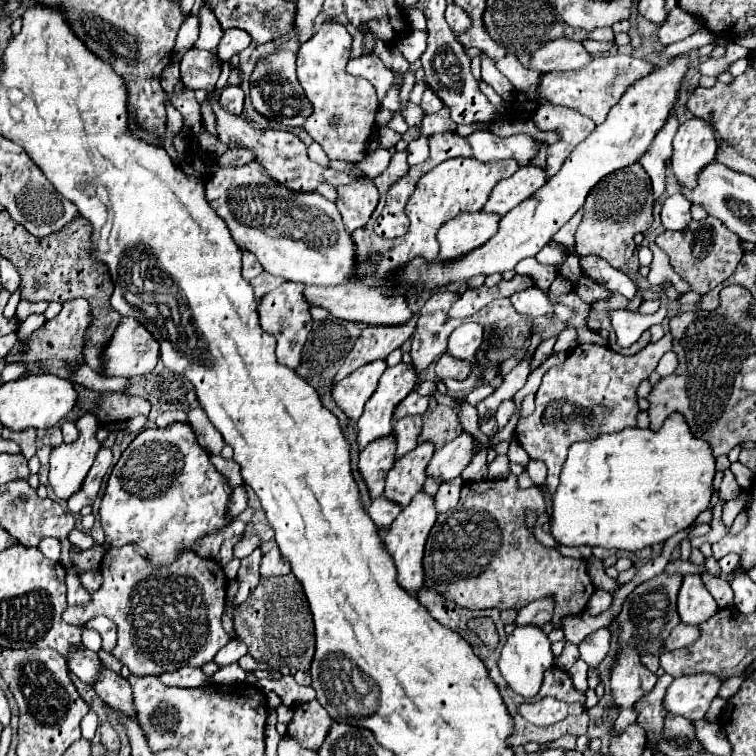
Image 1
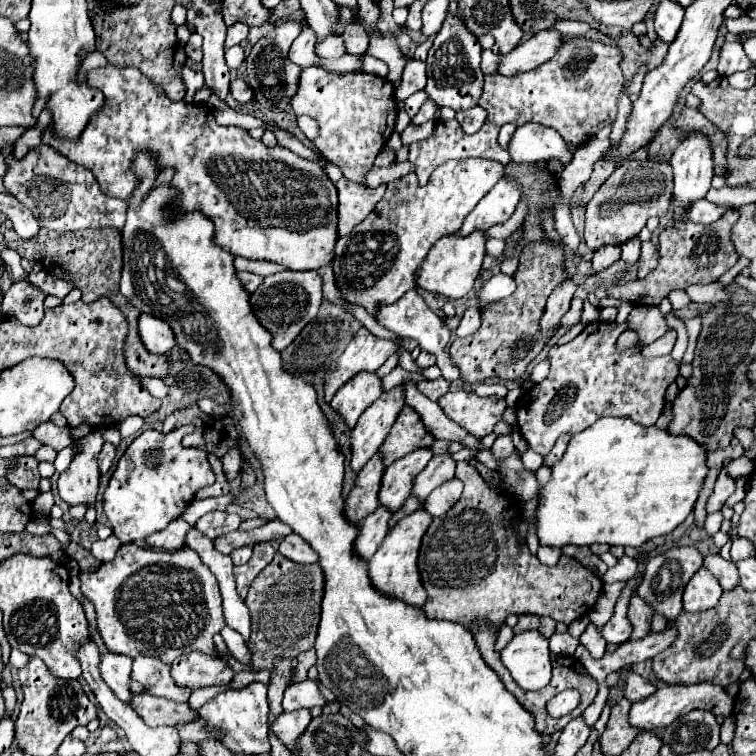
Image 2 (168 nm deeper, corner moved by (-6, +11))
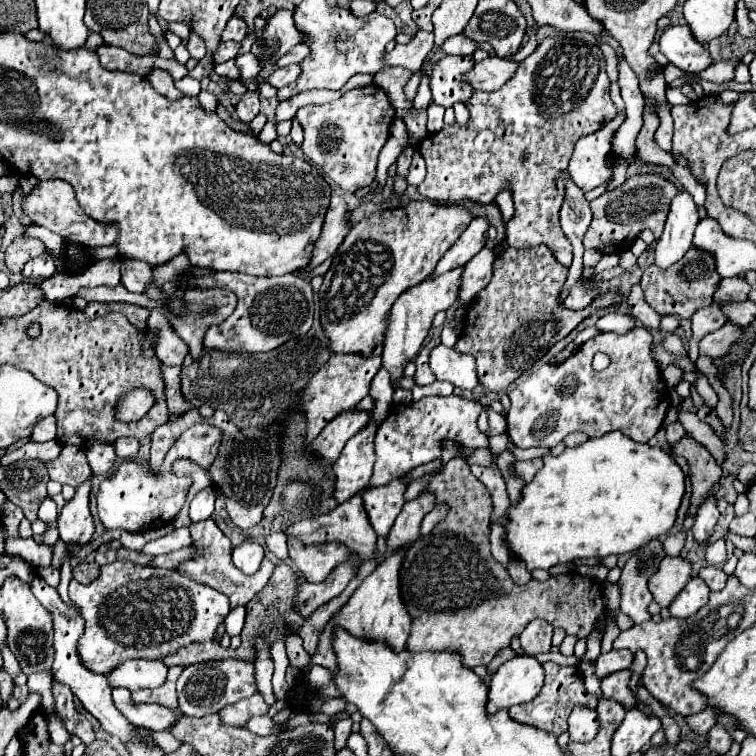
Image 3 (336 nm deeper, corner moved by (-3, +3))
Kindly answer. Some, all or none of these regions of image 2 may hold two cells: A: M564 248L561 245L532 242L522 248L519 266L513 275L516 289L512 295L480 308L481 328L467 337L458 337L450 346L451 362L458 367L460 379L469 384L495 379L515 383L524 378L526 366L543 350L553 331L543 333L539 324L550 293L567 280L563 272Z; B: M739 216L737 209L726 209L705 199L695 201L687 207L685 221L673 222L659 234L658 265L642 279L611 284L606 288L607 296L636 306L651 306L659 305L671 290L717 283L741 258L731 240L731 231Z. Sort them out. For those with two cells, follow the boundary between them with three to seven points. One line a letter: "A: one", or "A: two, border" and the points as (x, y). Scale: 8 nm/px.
A: one
B: two, border (727, 209), (718, 219), (707, 224), (686, 220)

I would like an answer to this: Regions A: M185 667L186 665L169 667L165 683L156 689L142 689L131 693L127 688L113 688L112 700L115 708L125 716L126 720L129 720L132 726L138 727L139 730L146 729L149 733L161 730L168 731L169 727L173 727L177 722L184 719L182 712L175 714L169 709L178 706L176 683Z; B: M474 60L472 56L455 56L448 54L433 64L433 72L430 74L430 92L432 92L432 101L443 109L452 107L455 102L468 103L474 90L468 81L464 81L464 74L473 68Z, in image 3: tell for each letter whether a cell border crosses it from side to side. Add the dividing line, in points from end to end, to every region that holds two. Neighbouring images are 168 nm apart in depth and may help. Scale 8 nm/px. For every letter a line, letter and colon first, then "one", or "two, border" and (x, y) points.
A: two, border (132, 693), (131, 698), (135, 702), (155, 702), (169, 708)
B: one

